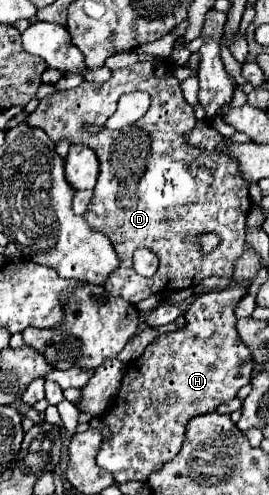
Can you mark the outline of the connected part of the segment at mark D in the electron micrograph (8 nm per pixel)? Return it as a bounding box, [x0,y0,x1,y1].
[27,62,251,306]

